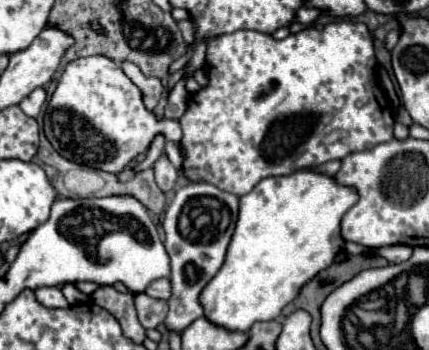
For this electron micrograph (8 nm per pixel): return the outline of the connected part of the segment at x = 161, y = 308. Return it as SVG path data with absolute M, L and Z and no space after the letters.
M136 294L136 310L138 310L138 320L140 324L148 330L148 328L158 328L168 312L168 304L164 300L156 300L142 294Z

